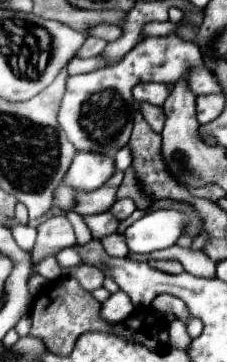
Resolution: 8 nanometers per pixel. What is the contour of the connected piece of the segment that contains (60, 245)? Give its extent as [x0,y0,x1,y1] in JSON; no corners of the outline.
[31,215,75,275]

